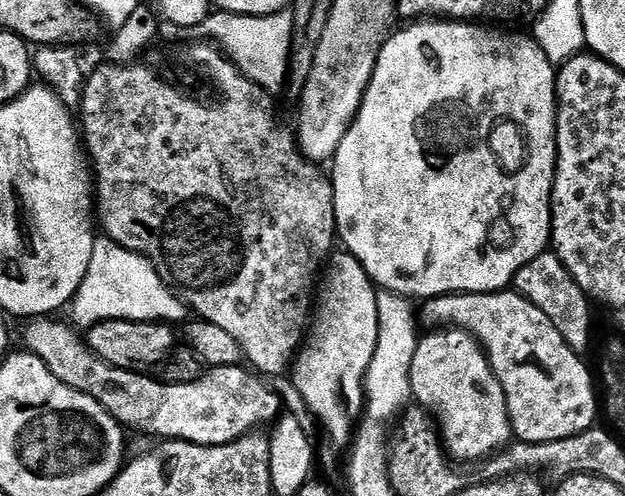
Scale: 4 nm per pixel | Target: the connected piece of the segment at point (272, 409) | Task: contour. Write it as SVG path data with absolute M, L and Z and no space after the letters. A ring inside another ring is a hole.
M48 317L33 318L24 331L24 343L28 346L25 348L37 355L58 381L86 393L86 397L94 397L125 428L157 435L160 441L217 447L255 432L259 423L272 425L282 415L279 397L264 384L267 382L263 378L243 366L214 367L188 384L163 383L159 378L151 379L148 373L118 369L87 349L52 351L52 321Z

